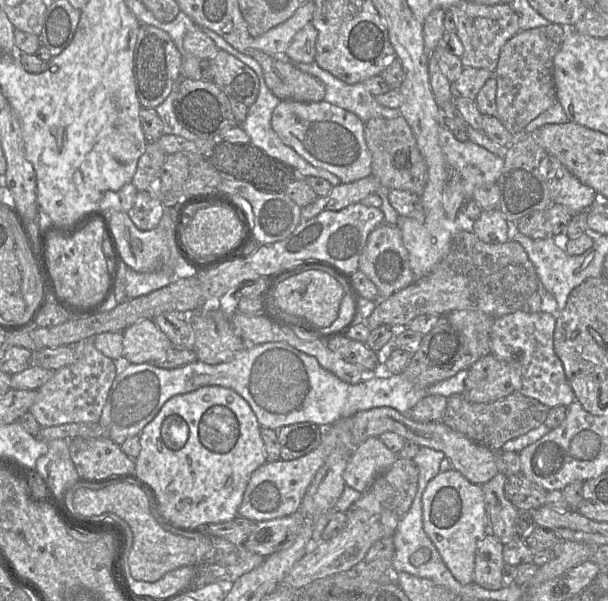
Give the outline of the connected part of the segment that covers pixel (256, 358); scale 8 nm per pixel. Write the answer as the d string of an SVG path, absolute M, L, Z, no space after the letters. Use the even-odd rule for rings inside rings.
M285 342L250 345L234 359L215 365L198 360L175 369L160 368L152 363L119 364L119 373L99 420L106 435L117 443L139 436L172 397L204 386L221 386L234 390L248 402L260 427L279 430L301 422L329 427L339 419L377 407L390 407L405 414L428 395L438 394L447 398L452 394L462 394L468 376L468 370L461 370L448 379L418 388L403 373L375 373L367 374L357 384L349 384L324 369L315 357Z

